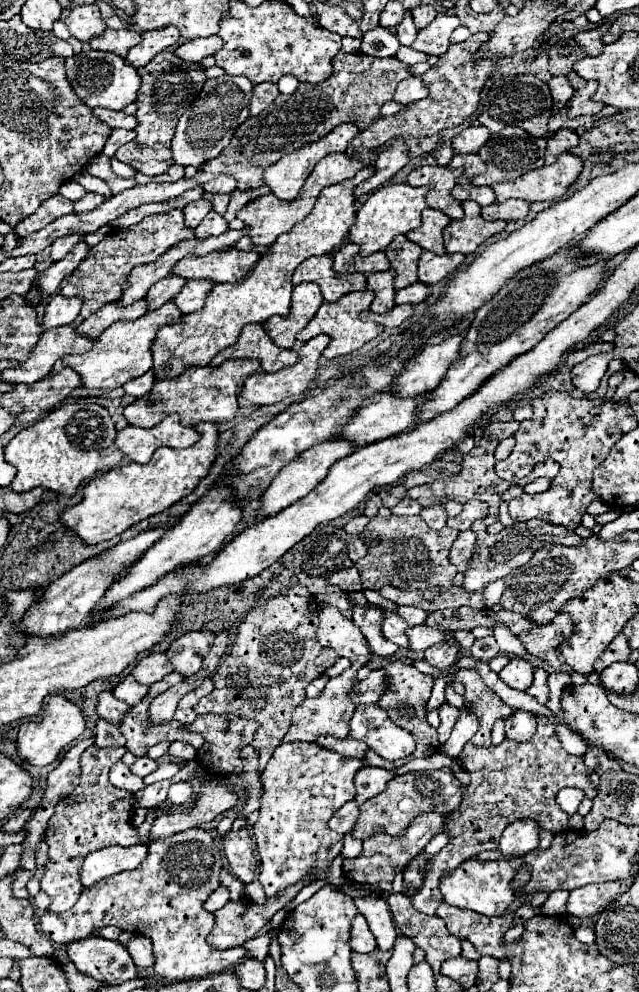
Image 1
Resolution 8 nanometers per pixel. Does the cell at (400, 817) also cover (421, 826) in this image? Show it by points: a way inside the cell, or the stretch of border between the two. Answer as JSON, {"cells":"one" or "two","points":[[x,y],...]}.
{"cells":"two","points":[[362,841],[370,838],[377,830],[383,830],[384,833],[391,836],[403,835],[409,824],[419,814],[436,812],[437,814],[447,816]]}

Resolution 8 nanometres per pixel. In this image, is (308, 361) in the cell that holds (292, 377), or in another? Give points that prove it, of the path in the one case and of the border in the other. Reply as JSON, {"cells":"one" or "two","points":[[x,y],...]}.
{"cells":"one","points":[[306,374]]}

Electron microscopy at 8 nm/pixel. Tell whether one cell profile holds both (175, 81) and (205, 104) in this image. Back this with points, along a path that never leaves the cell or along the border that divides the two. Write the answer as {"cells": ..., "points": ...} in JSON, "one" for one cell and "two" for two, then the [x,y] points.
{"cells":"two","points":[[174,163],[171,144],[179,118],[182,118],[183,112],[195,102],[196,97],[199,97],[208,78]]}

